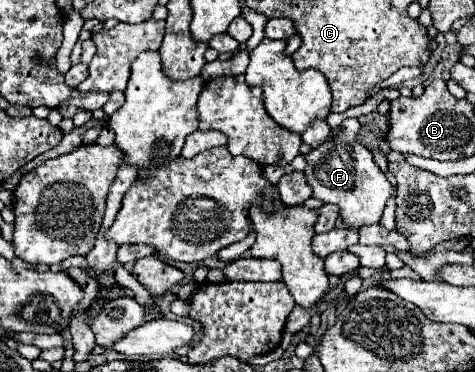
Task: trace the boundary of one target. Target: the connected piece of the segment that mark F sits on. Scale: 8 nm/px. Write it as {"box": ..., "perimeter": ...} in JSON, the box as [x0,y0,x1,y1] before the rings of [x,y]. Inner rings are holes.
{"box":[305,118,393,228],"perimeter":[[[347,118],[343,122],[343,132],[319,148],[305,154],[305,178],[313,188],[313,196],[323,202],[337,204],[341,208],[341,218],[349,228],[359,228],[363,224],[377,224],[381,220],[385,202],[391,198],[393,188],[385,174],[373,162],[373,154],[357,140],[361,124],[357,118]]]}

